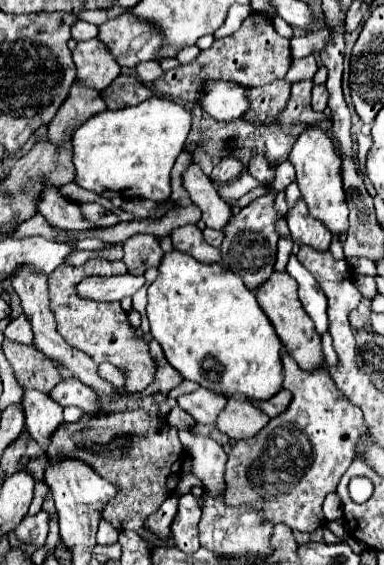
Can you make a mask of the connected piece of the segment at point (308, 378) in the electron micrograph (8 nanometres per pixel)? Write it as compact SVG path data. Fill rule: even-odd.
M288 354L282 356L284 362L284 388L292 392L292 404L286 412L272 418L254 438L240 440L230 446L228 464L226 464L226 484L228 490L224 494L226 504L230 506L250 506L260 508L260 512L270 520L270 524L286 524L298 532L314 532L326 524L322 514L322 504L326 494L334 492L342 474L352 464L358 444L364 436L368 436L368 428L362 420L362 410L350 404L342 392L334 386L334 380L328 376L328 368L320 368L314 372L302 370L294 358Z

